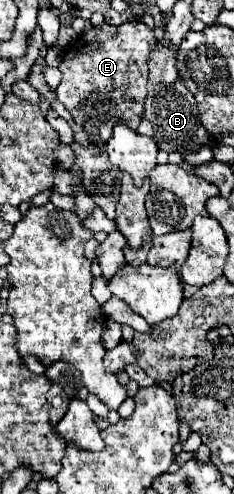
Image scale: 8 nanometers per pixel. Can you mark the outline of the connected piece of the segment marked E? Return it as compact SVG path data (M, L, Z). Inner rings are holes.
M126 22L120 26L102 24L100 28L94 26L92 30L80 34L64 52L62 62L58 66L62 72L60 86L56 88L58 100L66 106L66 110L74 118L74 122L82 124L84 130L98 142L108 142L112 128L118 122L124 122L132 130L136 130L136 126L140 124L140 120L144 116L144 100L148 96L148 92L146 92L148 60L150 60L150 52L154 48L154 44L156 44L154 32L148 26L144 26L142 22Z

